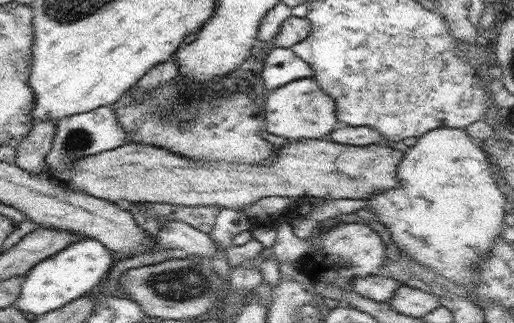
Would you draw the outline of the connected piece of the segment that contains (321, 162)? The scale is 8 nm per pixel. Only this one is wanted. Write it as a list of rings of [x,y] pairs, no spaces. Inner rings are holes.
[[[330,139],[290,140],[288,144],[278,147],[278,155],[270,163],[252,165],[252,163],[228,163],[226,161],[196,161],[184,157],[170,149],[158,145],[134,144],[105,150],[98,154],[82,156],[70,166],[74,188],[98,199],[116,203],[126,200],[130,203],[164,203],[181,206],[220,206],[222,209],[246,209],[262,198],[280,196],[292,199],[317,197],[326,200],[340,198],[366,200],[374,193],[400,185],[396,178],[396,167],[404,159],[404,152],[393,147],[372,144],[356,146],[337,144]]]

